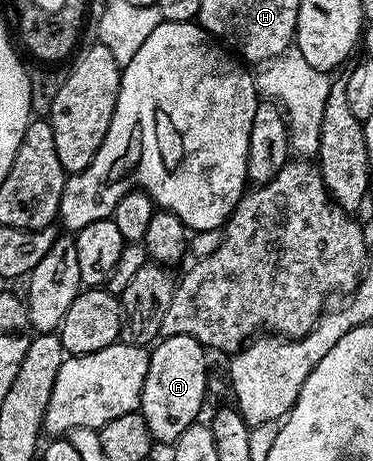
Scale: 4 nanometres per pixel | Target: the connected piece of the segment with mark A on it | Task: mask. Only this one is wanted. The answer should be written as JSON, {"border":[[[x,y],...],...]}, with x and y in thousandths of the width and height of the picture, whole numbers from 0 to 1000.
{"border":[[[512,727],[432,731],[408,751],[394,822],[378,850],[375,896],[389,902],[413,959],[472,961],[480,944],[531,911],[550,870],[550,772],[555,759]]]}

